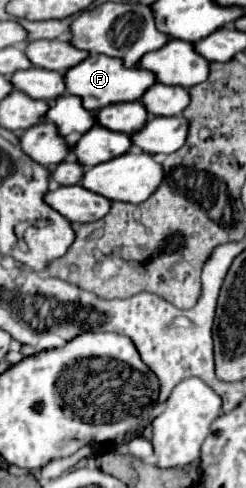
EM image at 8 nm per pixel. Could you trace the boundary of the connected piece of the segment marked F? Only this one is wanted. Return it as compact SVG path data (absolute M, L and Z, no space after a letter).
M89 54L87 60L79 62L75 68L69 68L63 80L65 80L67 92L79 96L83 100L83 108L95 112L109 104L139 100L143 92L155 82L155 74L149 70L139 70L139 68L125 68L119 58L111 58L103 54Z

